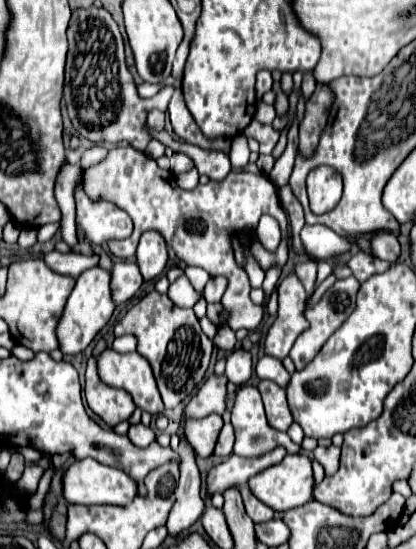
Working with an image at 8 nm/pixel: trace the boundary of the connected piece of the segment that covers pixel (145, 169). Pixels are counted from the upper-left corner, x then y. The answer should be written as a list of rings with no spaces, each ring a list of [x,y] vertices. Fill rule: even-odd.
[[[134,147],[110,149],[108,157],[84,171],[84,191],[92,201],[110,201],[124,209],[134,221],[134,233],[124,239],[108,241],[112,255],[122,259],[132,259],[136,253],[138,239],[144,229],[156,229],[162,233],[168,245],[174,247],[178,259],[186,265],[202,267],[212,277],[222,275],[228,279],[222,305],[230,309],[230,329],[256,329],[264,319],[264,307],[252,303],[250,283],[244,269],[236,263],[232,251],[234,231],[252,231],[258,219],[264,214],[273,216],[280,224],[282,241],[274,253],[263,247],[255,247],[255,255],[265,257],[267,269],[277,264],[283,267],[288,259],[290,234],[288,217],[278,200],[277,188],[264,174],[256,175],[250,171],[230,171],[222,181],[210,181],[208,185],[198,185],[194,191],[180,189],[174,181],[174,173],[160,169],[154,159]]]

